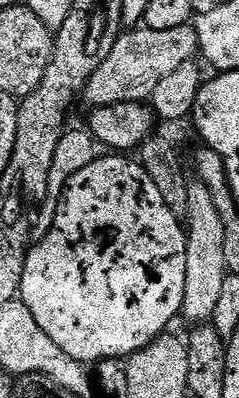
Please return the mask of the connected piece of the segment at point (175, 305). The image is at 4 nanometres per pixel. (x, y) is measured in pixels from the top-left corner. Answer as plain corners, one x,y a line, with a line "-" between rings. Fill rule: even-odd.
125,155
107,156
111,157
98,156
96,161
83,167
83,171
76,173
66,183
65,191
57,202
57,214
51,231
47,231
45,238
36,242
25,257
19,294
19,299
27,307
27,311
35,315
35,323
39,323
39,327
43,327
43,331
51,335
51,339
55,339
55,343
59,343
59,347
67,351
67,355
82,363
96,363
112,357
128,359
143,347
150,345
157,337
162,336
168,330
165,328
172,323
173,316
176,318
181,312
183,283
187,281
187,238
185,238
184,224
169,210
167,203
163,203
159,187
151,183
151,175
147,175
141,164
136,160
128,161
129,157

